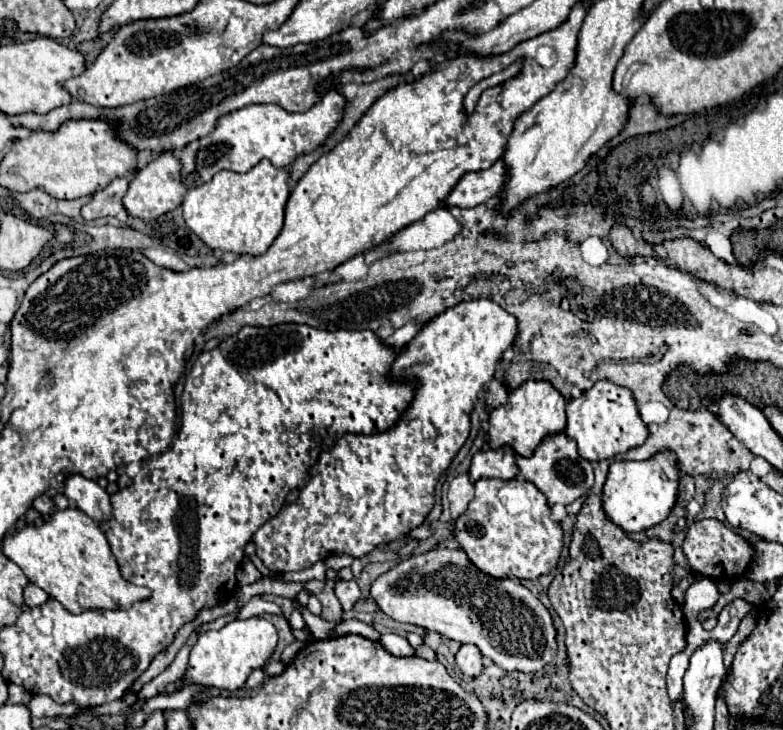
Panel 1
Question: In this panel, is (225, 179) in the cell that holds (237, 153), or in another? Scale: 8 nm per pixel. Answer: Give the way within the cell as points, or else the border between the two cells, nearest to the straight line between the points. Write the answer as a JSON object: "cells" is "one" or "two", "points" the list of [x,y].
{"cells":"two","points":[[189,189],[210,182],[220,170],[233,170],[234,172],[241,173],[249,172],[263,159],[270,160],[276,168],[289,169]]}

